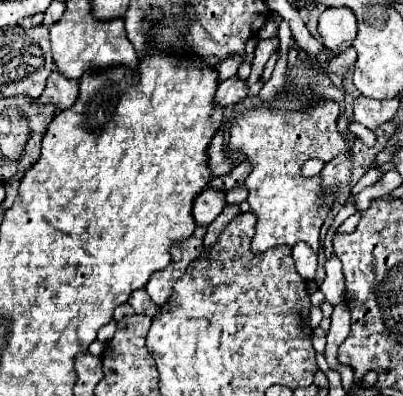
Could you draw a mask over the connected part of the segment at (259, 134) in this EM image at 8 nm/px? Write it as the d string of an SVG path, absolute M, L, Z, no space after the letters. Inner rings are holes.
M324 101L324 103L316 103L316 105L308 105L306 109L294 113L294 111L280 111L280 109L252 109L242 113L234 123L232 123L232 131L230 131L230 155L232 157L242 157L242 161L250 163L252 171L248 175L248 179L244 181L246 189L248 189L248 203L250 209L256 215L256 233L252 237L252 245L250 251L252 253L262 253L270 247L276 245L288 245L292 247L298 241L308 243L314 251L320 249L320 227L328 217L328 207L322 207L322 211L318 209L318 193L320 193L320 179L312 177L312 179L302 179L300 177L300 165L306 159L322 159L322 161L330 161L332 157L340 155L340 153L350 153L350 145L348 141L338 133L336 127L336 119L340 115L340 105L334 101Z

